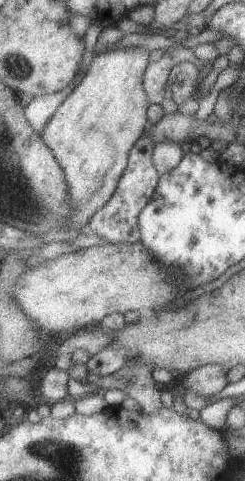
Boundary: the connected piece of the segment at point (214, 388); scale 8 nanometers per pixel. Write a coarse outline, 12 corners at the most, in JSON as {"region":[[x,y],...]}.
{"region":[[204,365],[182,381],[187,392],[217,397],[229,383],[220,365]]}

